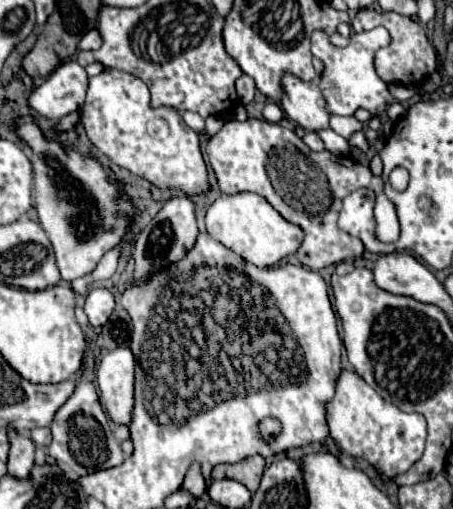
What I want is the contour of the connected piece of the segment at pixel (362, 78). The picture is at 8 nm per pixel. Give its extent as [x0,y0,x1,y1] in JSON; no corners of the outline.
[311,26,395,116]

